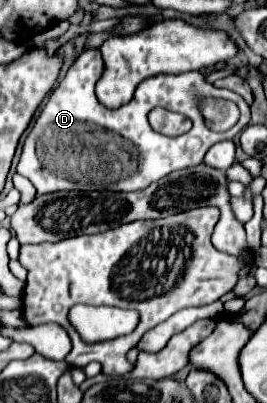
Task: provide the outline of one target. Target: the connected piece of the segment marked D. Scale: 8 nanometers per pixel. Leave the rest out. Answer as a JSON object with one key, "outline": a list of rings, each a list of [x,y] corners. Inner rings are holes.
{"outline":[[[95,48],[81,52],[65,78],[57,84],[57,90],[49,94],[47,106],[43,108],[31,134],[27,136],[17,172],[29,178],[39,194],[59,190],[131,192],[147,188],[149,184],[161,180],[175,170],[201,164],[203,156],[213,144],[217,144],[219,140],[235,138],[249,124],[251,118],[249,106],[239,94],[225,88],[215,88],[201,72],[149,76],[137,86],[135,96],[129,104],[119,108],[107,108],[99,102],[95,94],[95,84],[99,78],[97,74],[101,72],[105,72],[101,52]],[[199,96],[233,100],[241,110],[239,122],[227,132],[211,132],[205,126],[203,116],[199,114]],[[157,106],[187,116],[193,122],[193,130],[177,138],[167,138],[153,132],[147,122],[147,114]]]}

